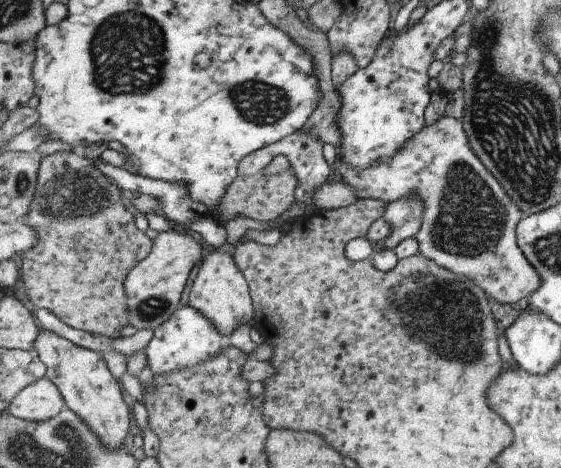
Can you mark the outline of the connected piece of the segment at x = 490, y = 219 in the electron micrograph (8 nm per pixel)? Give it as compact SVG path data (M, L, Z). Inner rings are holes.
M446 116L430 127L424 127L415 135L401 153L389 162L378 164L368 170L352 168L344 163L341 157L335 164L335 174L342 177L357 189L359 199L383 199L392 203L397 199L405 200L410 194L418 194L425 207L425 218L417 238L421 241L420 254L434 260L442 267L473 279L492 301L498 303L522 303L541 285L538 271L525 258L517 246L517 227L522 221L523 213L517 204L506 195L500 181L484 166L482 160L474 153L465 132L462 119Z

